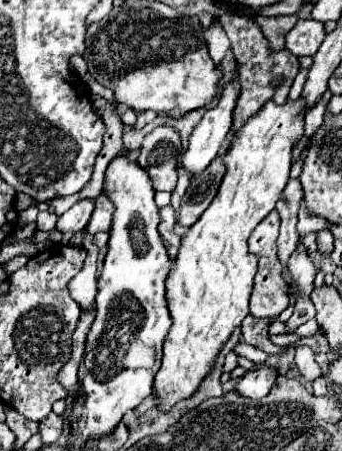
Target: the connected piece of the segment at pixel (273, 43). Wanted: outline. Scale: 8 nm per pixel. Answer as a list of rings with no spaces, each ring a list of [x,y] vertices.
[[[258,16],[254,22],[262,28],[262,34],[266,34],[266,40],[272,50],[282,50],[284,48],[284,32],[290,30],[296,24],[296,16]]]

